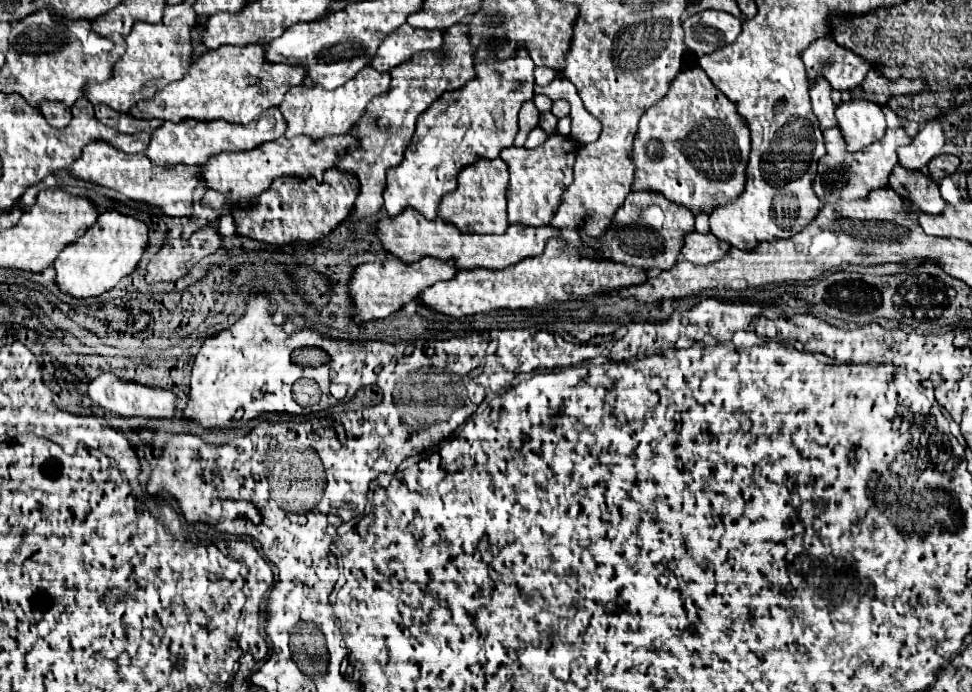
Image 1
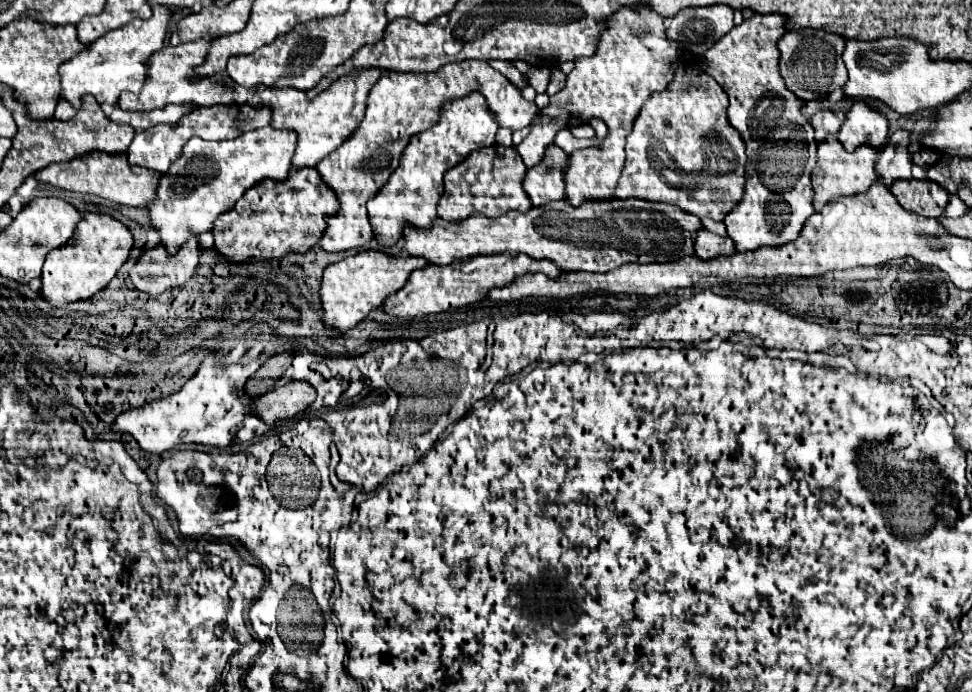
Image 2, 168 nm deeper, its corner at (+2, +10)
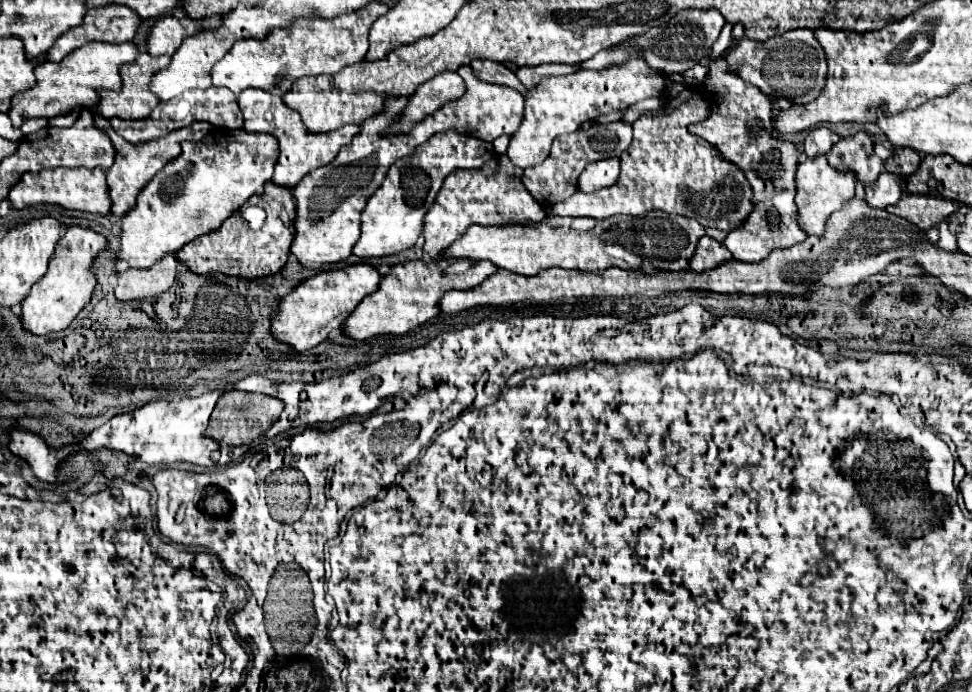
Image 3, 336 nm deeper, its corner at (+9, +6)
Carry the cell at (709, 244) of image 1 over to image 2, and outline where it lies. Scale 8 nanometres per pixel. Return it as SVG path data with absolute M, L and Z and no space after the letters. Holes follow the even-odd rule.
M700 229L696 233L696 243L694 243L694 255L700 259L712 259L716 255L734 255L734 243L730 237L722 237L716 233L710 233L706 229Z

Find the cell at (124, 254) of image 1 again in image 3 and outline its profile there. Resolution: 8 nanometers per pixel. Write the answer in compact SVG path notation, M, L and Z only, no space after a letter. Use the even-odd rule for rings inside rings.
M67 227L61 235L55 257L49 261L47 273L31 287L29 295L21 303L21 323L27 333L33 335L47 335L55 331L63 331L71 325L71 321L79 315L79 311L91 301L93 289L95 289L95 277L91 273L91 263L97 257L99 251L103 251L107 245L107 239L99 233L83 227Z

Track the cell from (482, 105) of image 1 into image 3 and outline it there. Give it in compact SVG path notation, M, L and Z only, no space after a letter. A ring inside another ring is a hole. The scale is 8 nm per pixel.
M455 131L435 135L433 139L417 147L417 151L413 151L407 161L409 165L391 167L379 191L373 193L373 197L367 201L361 213L361 237L353 247L353 255L371 259L393 255L413 247L423 231L423 217L433 205L433 199L437 197L437 191L441 189L445 177L455 169L479 169L493 157L495 149L491 143L459 135Z

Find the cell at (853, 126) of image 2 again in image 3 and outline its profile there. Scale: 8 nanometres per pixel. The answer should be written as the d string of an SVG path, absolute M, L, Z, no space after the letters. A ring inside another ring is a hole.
M867 133L841 139L827 153L827 161L837 171L851 171L861 183L875 183L883 171L883 161L873 153L873 141Z

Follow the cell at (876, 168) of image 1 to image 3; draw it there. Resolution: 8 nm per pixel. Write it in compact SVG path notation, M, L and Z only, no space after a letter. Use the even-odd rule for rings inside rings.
M819 155L815 159L805 159L803 163L799 163L797 175L795 175L795 185L797 185L797 195L795 195L797 217L807 235L821 235L829 215L833 211L841 209L843 203L855 195L855 177L851 173L835 171L827 163L827 157L823 157L823 155Z

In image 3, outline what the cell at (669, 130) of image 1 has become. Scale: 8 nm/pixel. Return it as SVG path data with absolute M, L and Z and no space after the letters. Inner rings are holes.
M689 87L669 99L667 105L671 105L671 113L661 117L641 115L633 123L633 143L621 155L621 177L613 187L593 193L575 191L569 199L553 205L551 213L607 219L619 213L641 215L659 209L697 219L703 227L721 231L741 227L749 217L749 211L753 211L753 189L749 187L749 181L739 167L723 161L709 143L687 131L689 123L709 117L709 103L701 93Z

